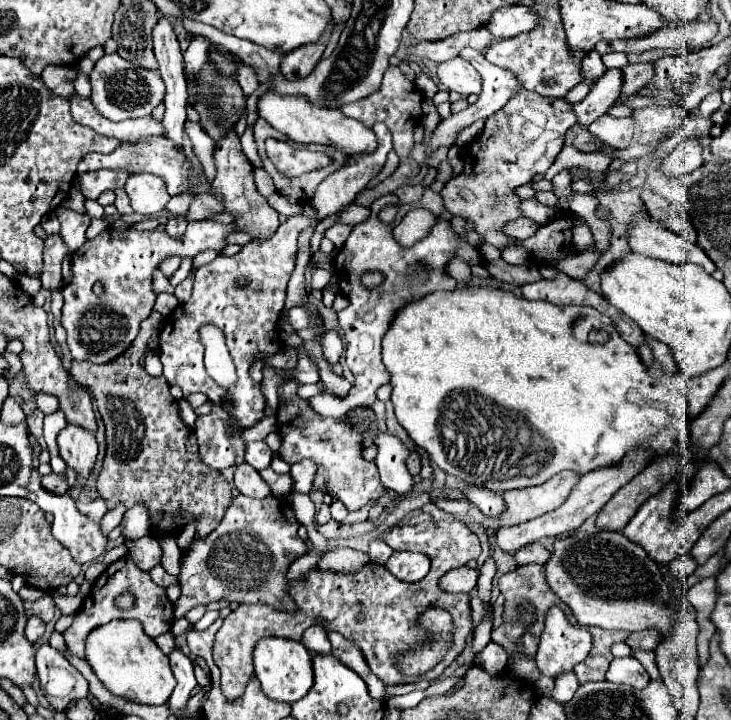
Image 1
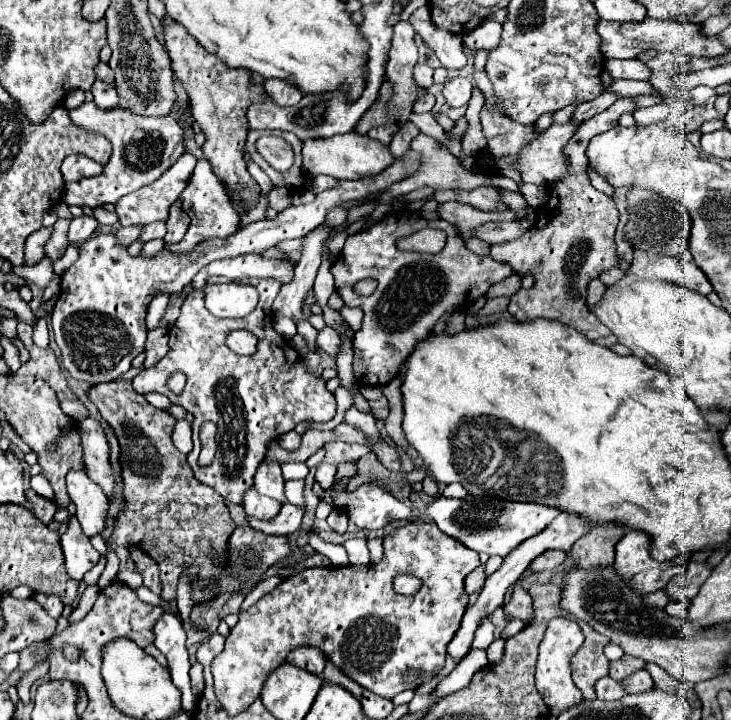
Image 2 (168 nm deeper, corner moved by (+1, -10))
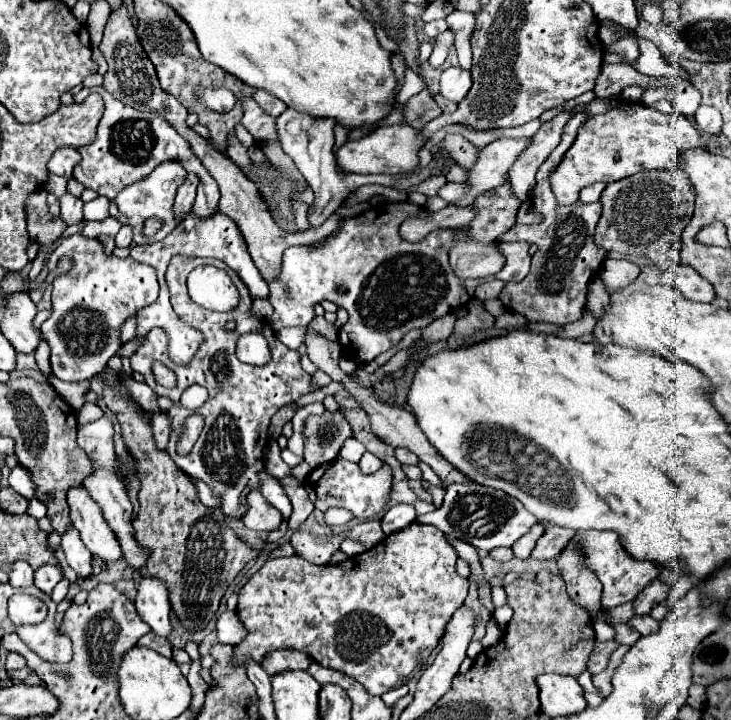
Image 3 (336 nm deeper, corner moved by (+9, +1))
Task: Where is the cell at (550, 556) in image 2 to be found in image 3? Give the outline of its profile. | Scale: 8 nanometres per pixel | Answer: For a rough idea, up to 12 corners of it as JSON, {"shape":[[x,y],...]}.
{"shape":[[548,527],[536,541],[532,559],[554,559],[576,531]]}

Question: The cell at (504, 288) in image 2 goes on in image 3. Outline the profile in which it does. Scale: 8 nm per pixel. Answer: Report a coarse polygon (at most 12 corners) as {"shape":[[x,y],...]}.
{"shape":[[486,281],[476,287],[480,301],[494,299],[504,289],[504,281]]}

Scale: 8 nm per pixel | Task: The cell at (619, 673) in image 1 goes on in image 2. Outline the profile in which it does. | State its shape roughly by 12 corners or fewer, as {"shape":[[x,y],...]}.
{"shape":[[610,676],[598,680],[594,690],[604,702],[626,694]]}

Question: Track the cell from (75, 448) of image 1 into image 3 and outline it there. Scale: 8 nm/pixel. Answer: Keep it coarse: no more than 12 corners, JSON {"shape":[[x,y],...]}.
{"shape":[[84,485],[68,491],[70,519],[92,555],[120,559],[114,531]]}

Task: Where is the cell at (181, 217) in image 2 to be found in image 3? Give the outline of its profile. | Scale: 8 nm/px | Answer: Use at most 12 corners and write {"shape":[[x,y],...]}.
{"shape":[[190,173],[176,191],[174,215],[192,209],[198,177]]}

